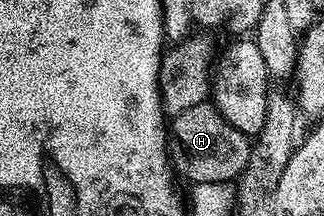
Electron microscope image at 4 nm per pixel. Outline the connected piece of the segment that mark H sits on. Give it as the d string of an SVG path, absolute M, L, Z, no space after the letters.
M208 100L172 117L168 129L168 158L174 173L181 174L192 185L232 183L248 166L251 143L250 137L238 126L229 124L214 103Z

